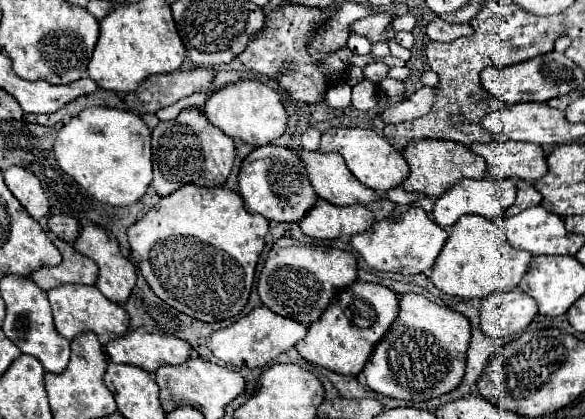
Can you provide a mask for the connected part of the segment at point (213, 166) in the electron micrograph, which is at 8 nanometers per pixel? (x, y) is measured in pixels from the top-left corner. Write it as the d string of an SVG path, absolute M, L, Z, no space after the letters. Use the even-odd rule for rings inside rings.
M185 108L175 120L159 122L153 128L153 188L167 196L185 184L223 186L235 160L235 142L211 126L199 108Z

